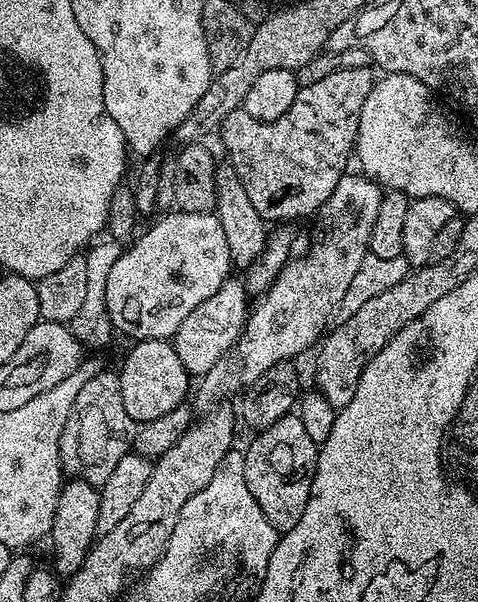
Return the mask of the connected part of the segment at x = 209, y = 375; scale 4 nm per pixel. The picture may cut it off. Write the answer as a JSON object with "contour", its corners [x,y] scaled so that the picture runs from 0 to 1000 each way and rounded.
{"contour":[[[722,289],[697,309],[697,322],[678,336],[676,344],[663,354],[667,365],[667,387],[659,392],[659,407],[644,415],[636,425],[619,424],[603,432],[600,440],[588,449],[584,460],[567,472],[561,485],[548,487],[542,507],[531,507],[517,527],[517,538],[508,543],[508,553],[500,556],[496,586],[500,585],[500,613],[490,618],[475,601],[446,608],[414,633],[416,646],[406,646],[404,678],[410,686],[423,688],[441,683],[475,658],[475,650],[490,641],[494,628],[502,631],[502,640],[515,641],[527,638],[563,608],[579,608],[579,601],[590,598],[615,600],[617,591],[632,585],[642,585],[669,570],[672,560],[686,550],[695,537],[692,523],[707,520],[715,508],[715,497],[736,470],[738,460],[755,440],[757,430],[772,420],[772,395],[780,385],[780,369],[789,365],[789,347],[797,342],[797,329],[803,314],[774,299],[770,292],[757,289]]]}

